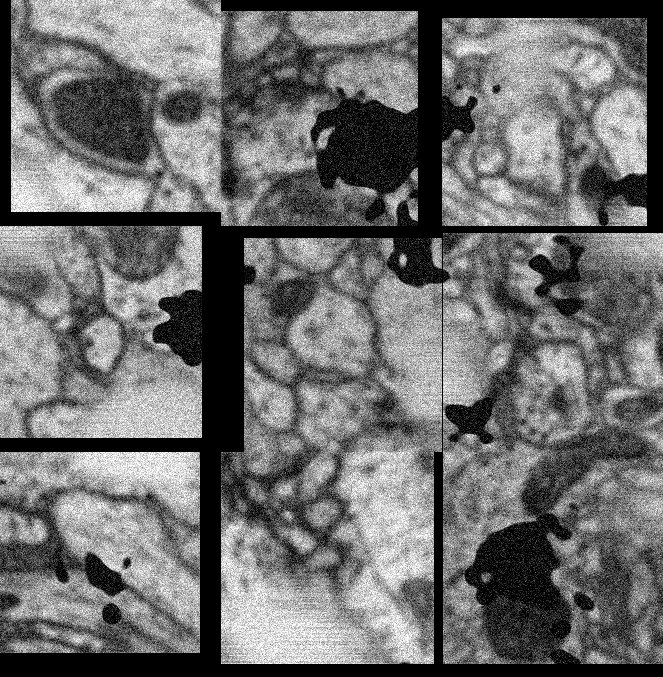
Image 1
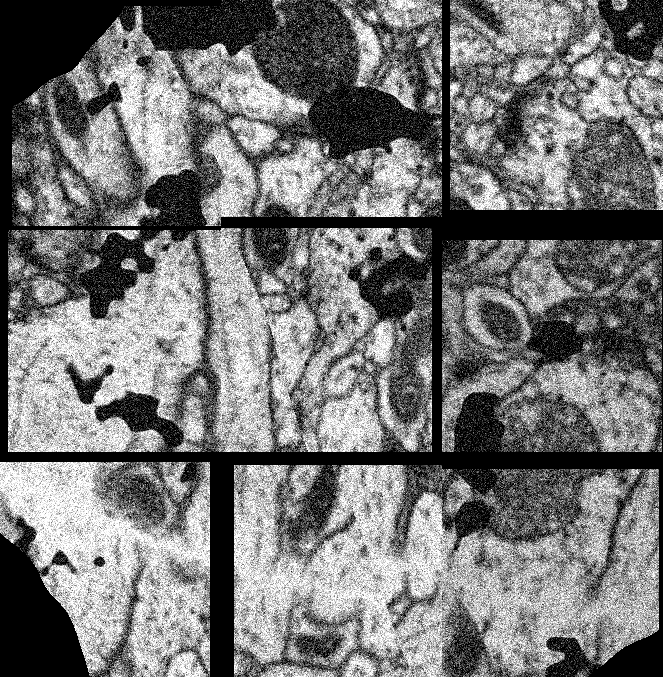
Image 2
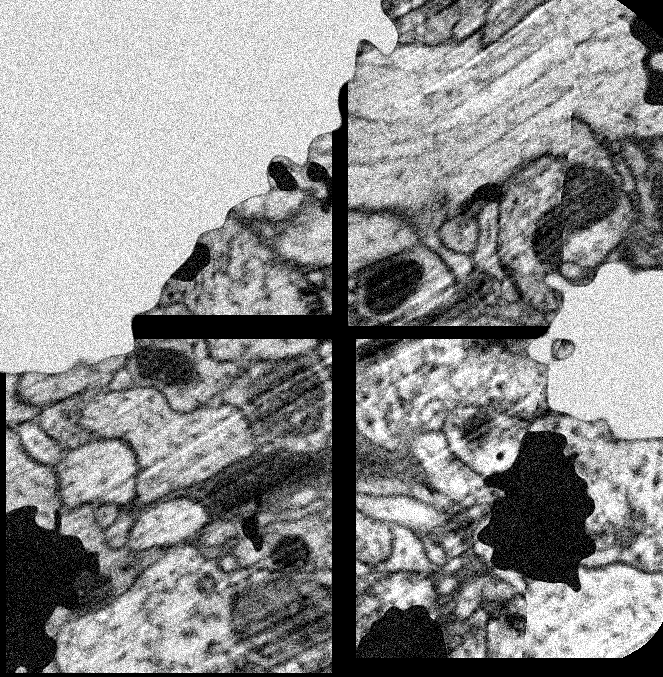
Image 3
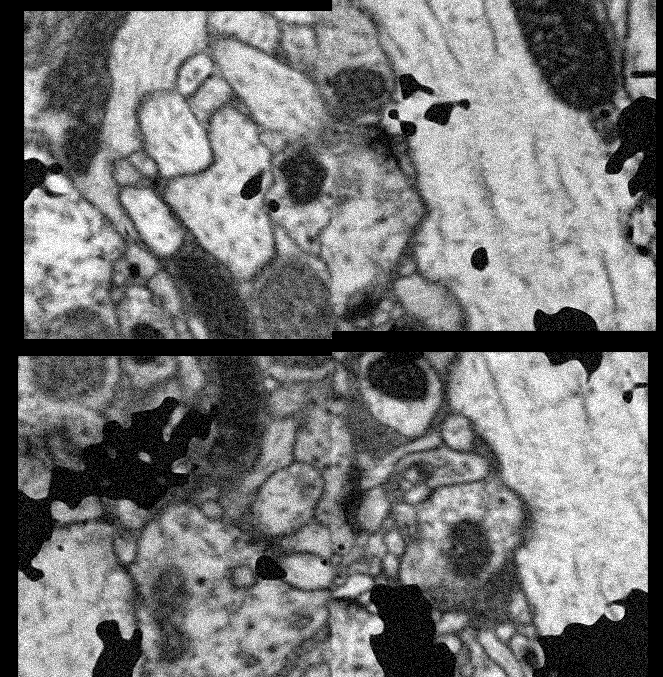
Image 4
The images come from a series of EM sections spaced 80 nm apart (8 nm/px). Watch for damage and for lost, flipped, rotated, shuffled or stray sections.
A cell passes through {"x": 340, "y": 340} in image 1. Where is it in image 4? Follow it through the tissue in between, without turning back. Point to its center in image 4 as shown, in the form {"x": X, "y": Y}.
{"x": 238, "y": 16}

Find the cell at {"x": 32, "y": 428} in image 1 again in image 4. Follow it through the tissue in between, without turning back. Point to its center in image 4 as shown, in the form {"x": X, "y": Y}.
{"x": 172, "y": 134}

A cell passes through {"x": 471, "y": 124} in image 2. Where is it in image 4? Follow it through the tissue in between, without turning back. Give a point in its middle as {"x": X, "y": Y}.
{"x": 312, "y": 538}

